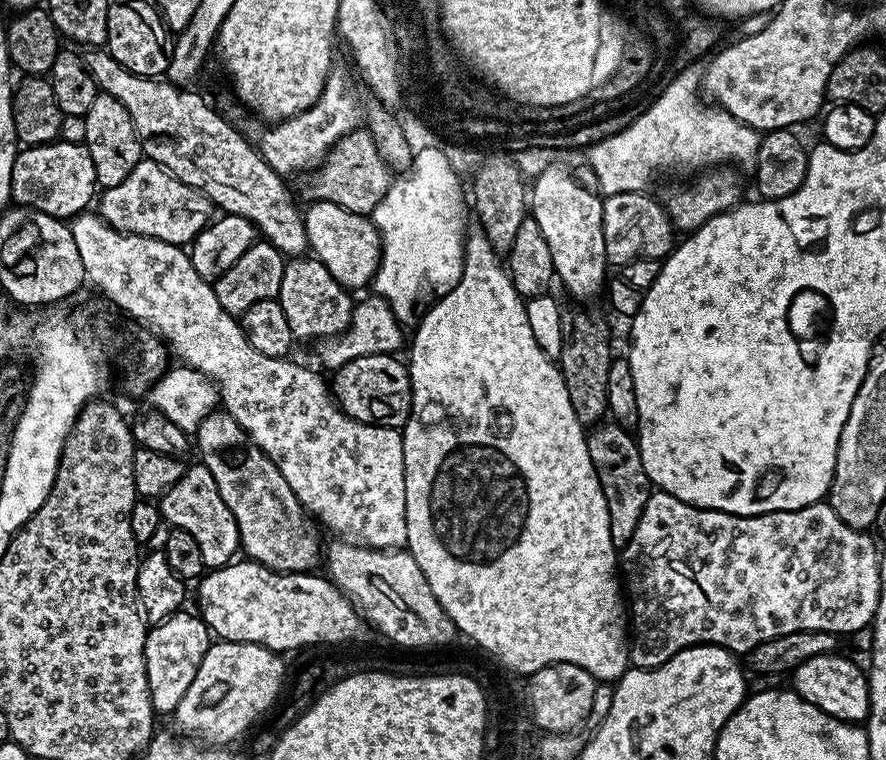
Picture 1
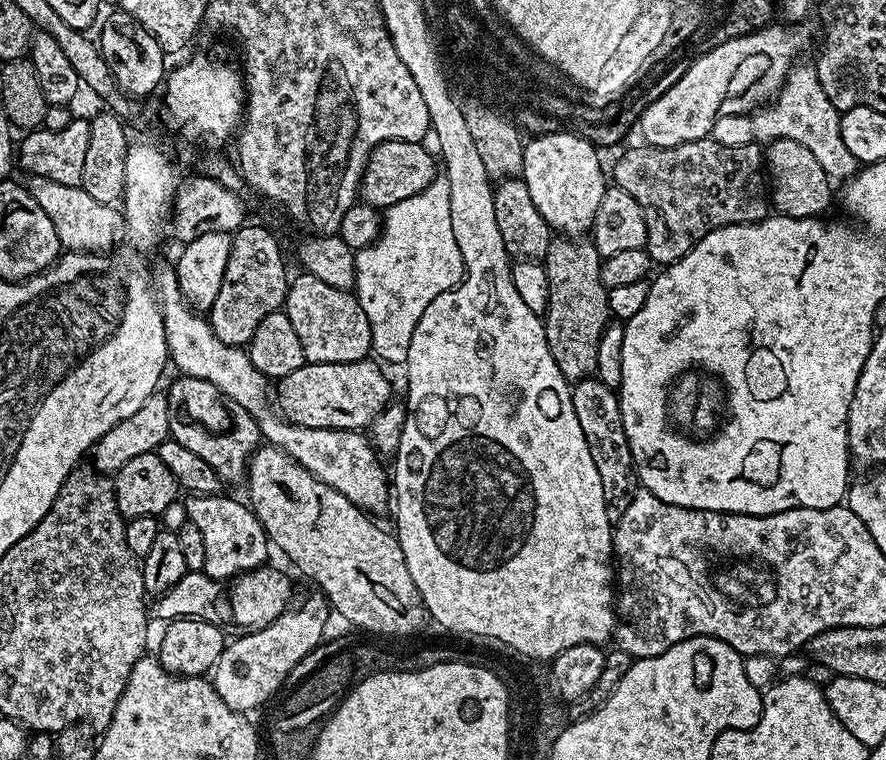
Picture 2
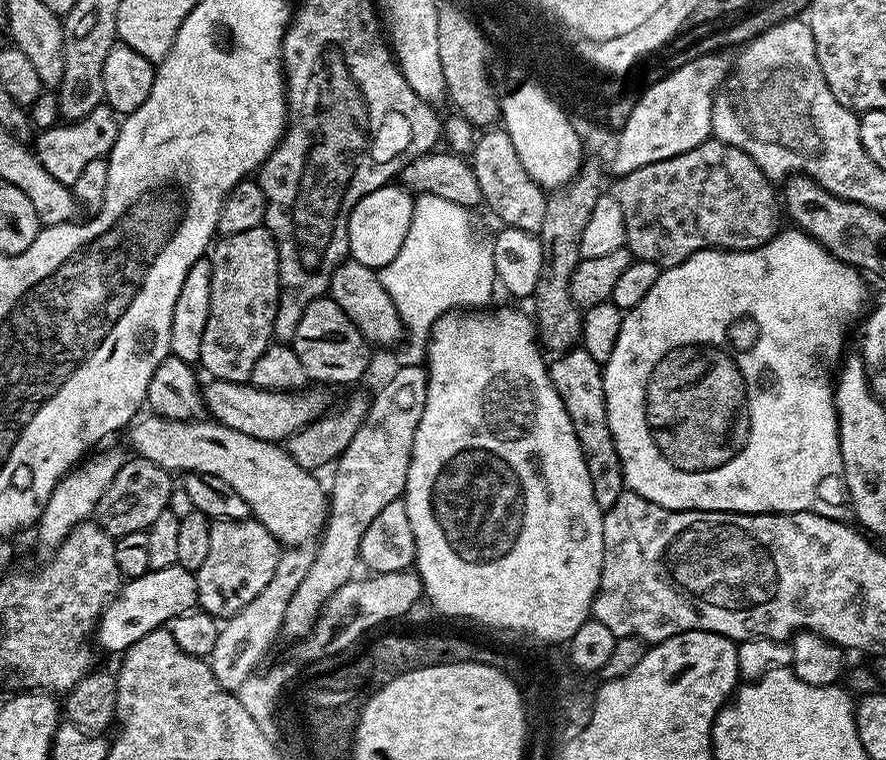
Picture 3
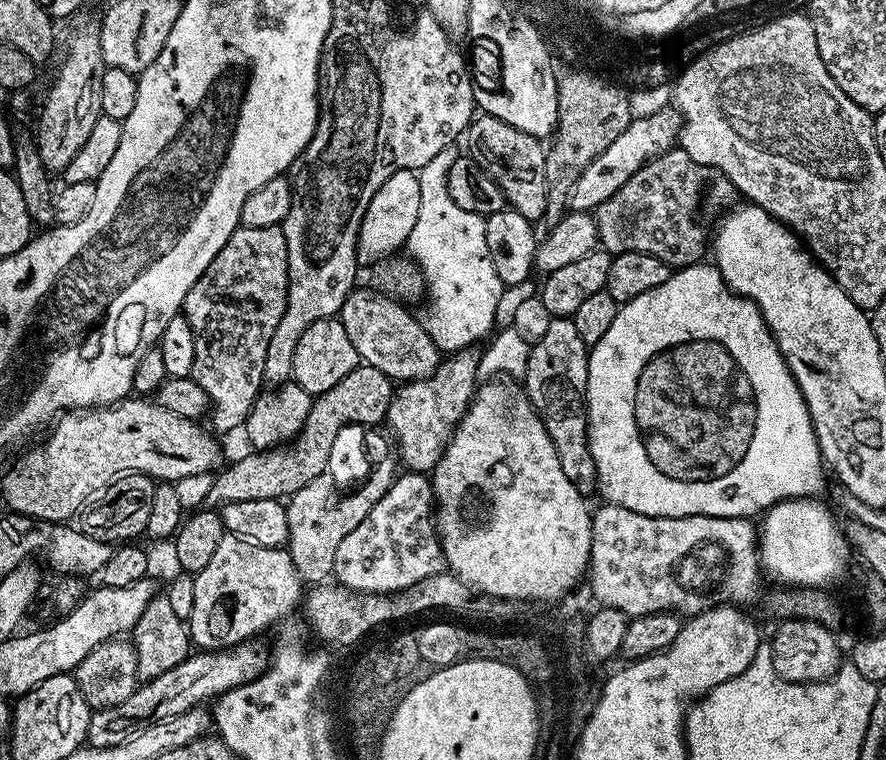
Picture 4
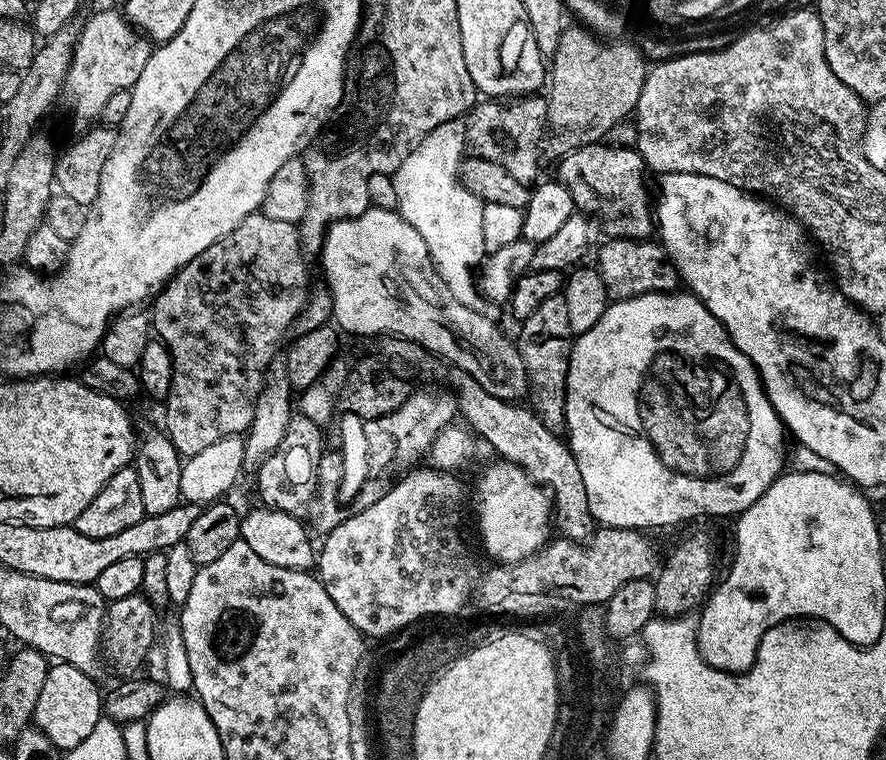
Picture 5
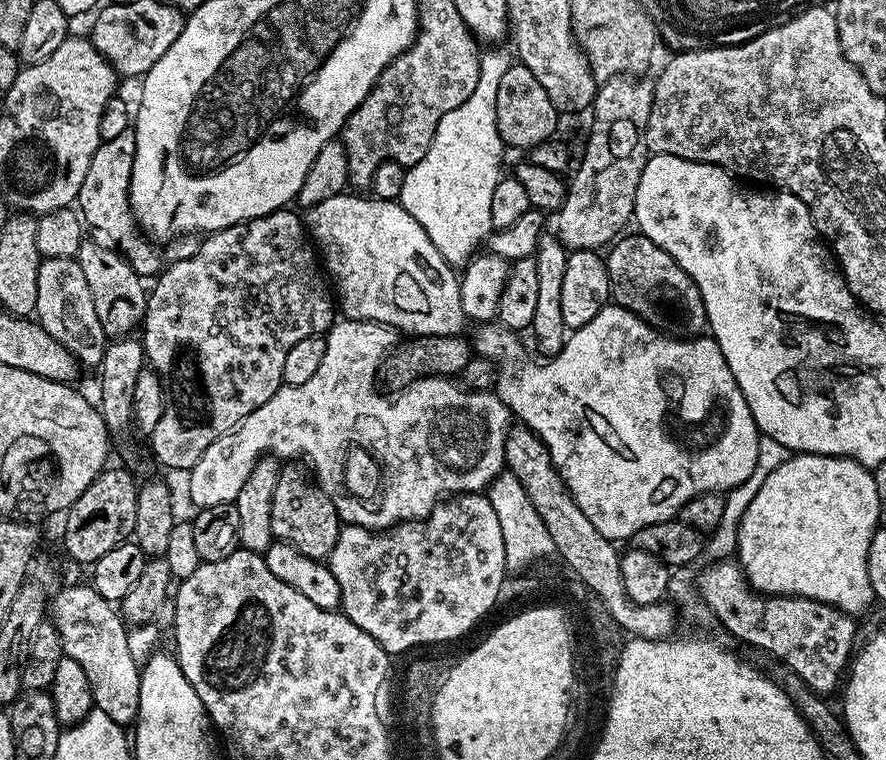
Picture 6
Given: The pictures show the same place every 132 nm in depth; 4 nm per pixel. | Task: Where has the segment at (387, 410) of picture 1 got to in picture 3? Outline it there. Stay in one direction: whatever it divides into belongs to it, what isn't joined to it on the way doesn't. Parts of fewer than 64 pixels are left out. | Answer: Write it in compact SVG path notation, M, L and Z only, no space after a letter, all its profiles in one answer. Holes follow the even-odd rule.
M209 379L207 383L202 388L207 415L230 430L250 434L250 438L287 442L295 432L319 420L330 408L328 396L324 393L327 391L320 386L309 386L299 392L275 392L255 388L250 382L239 384Z

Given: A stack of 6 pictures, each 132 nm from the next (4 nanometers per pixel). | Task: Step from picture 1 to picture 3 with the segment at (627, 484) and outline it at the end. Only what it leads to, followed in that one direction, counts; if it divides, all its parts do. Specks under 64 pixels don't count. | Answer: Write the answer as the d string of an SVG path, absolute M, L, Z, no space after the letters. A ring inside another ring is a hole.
M577 346L570 352L559 353L553 360L556 361L551 361L548 373L552 379L552 385L558 390L570 414L574 434L582 446L582 454L590 470L590 486L594 486L594 502L598 502L601 512L608 512L610 506L618 502L618 498L626 489L622 462L618 458L618 450L614 446L614 438L610 434L608 425L602 365L594 362L594 358L586 354L583 346Z

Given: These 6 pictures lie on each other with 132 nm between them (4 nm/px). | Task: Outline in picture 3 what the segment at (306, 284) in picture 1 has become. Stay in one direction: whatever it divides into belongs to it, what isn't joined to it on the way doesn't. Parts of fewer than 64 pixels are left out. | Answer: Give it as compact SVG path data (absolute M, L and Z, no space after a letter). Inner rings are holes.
M321 298L310 302L298 322L298 330L290 341L292 348L302 361L309 381L320 386L328 384L352 384L364 376L368 368L370 345L364 335L346 318L342 306L331 298Z

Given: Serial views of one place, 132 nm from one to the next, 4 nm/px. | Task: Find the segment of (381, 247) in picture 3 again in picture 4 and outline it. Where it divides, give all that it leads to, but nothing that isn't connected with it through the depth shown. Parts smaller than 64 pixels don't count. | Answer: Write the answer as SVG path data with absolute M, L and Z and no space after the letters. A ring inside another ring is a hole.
M413 169L398 170L378 186L378 194L370 198L370 206L366 206L366 214L362 218L362 226L358 230L356 254L361 265L375 265L405 247L410 238L410 230L414 230L414 222L418 222L418 205L422 199L419 175Z

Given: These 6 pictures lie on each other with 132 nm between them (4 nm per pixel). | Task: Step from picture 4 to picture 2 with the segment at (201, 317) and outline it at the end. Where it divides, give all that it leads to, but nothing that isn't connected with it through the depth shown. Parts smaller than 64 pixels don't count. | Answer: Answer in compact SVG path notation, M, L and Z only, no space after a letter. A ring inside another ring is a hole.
M245 222L231 233L230 258L226 262L226 274L222 274L222 287L218 298L214 298L212 311L206 319L212 325L214 334L235 348L246 346L258 330L258 322L266 314L281 311L288 296L290 272L284 269L284 256L280 244L268 228L260 224Z

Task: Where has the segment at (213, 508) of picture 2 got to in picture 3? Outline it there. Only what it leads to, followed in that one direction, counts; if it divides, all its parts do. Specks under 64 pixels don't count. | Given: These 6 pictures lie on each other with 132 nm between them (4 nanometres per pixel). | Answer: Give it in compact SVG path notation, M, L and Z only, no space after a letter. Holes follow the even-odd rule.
M254 518L218 520L210 530L210 550L206 562L196 572L196 599L211 616L227 618L238 614L270 581L282 553L282 545L266 526Z

